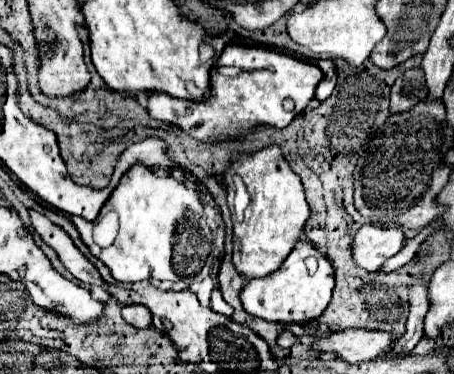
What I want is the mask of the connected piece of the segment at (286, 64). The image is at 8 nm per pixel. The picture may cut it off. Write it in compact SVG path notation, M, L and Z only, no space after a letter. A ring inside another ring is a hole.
M228 43L218 57L212 73L210 73L210 97L202 103L190 103L186 99L174 99L166 93L148 93L148 113L152 119L172 123L182 127L188 135L198 141L212 141L218 137L236 137L248 133L256 125L272 125L272 127L286 127L294 115L302 113L310 99L314 99L314 89L322 79L322 71L316 65L300 61L296 57L272 51L272 49L258 49L238 43ZM220 66L233 66L240 69L236 77L226 77L219 73ZM262 69L262 79L244 79L244 73ZM290 97L294 101L294 111L284 111L282 101Z

